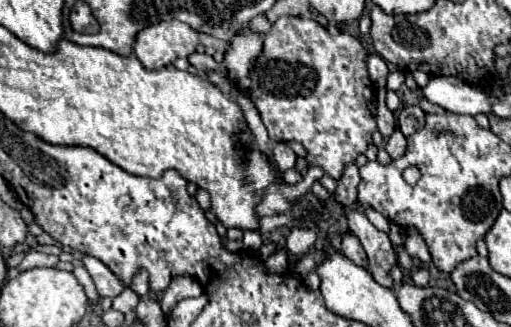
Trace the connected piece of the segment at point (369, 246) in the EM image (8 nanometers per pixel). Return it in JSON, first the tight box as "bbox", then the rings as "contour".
{"bbox":[346,208,396,288],"contour":[[[348,208],[346,210],[350,232],[362,242],[366,254],[368,254],[368,270],[374,276],[374,280],[386,288],[392,288],[390,270],[396,266],[396,256],[392,250],[392,242],[388,234],[376,230],[368,216],[362,210]]]}

